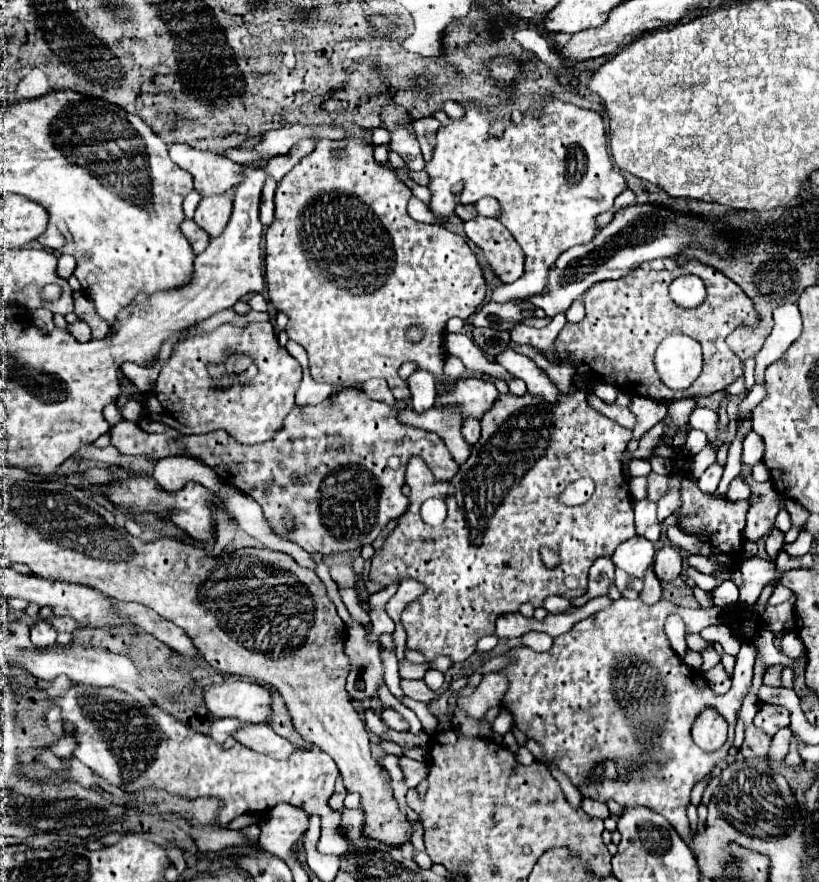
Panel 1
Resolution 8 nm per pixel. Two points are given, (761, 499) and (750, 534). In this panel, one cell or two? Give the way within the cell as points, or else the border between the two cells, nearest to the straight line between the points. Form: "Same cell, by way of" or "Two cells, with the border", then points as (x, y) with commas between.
Same cell, by way of (750, 528)

